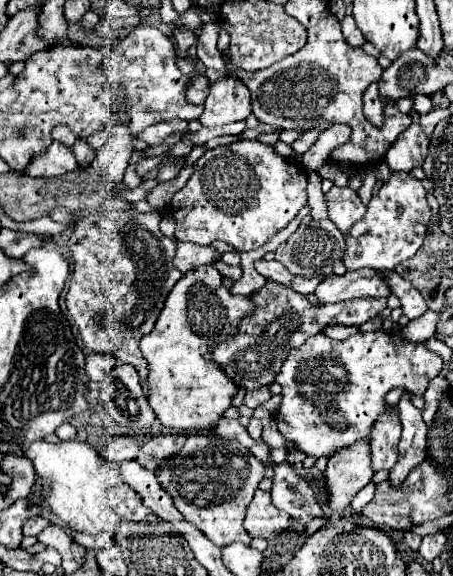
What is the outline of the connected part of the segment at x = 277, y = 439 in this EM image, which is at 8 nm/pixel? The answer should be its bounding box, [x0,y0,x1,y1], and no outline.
[262,417,289,449]

